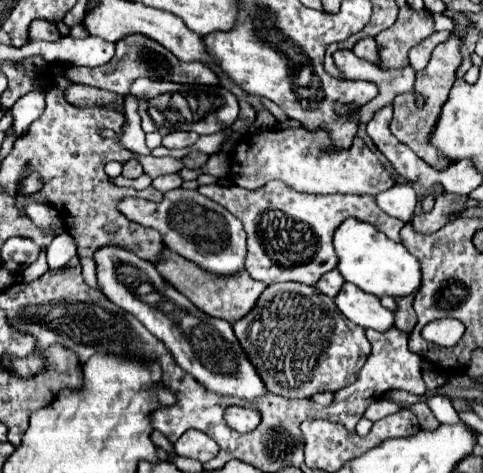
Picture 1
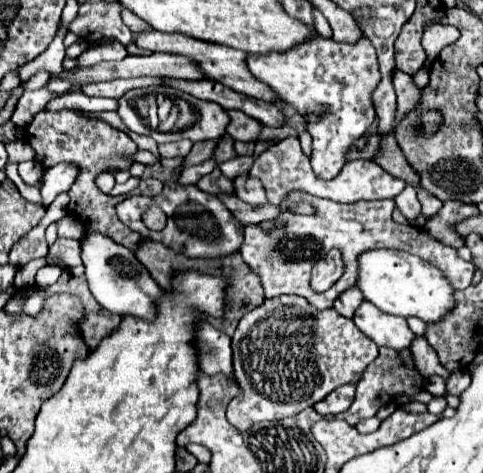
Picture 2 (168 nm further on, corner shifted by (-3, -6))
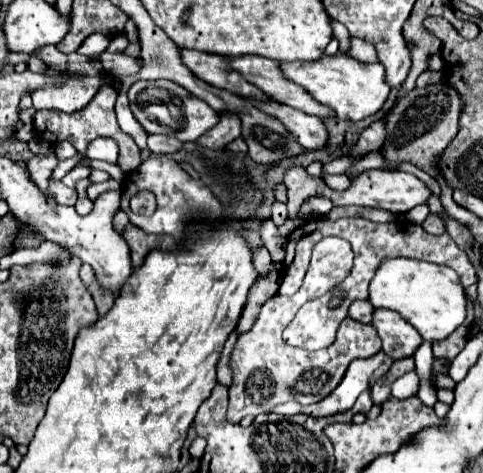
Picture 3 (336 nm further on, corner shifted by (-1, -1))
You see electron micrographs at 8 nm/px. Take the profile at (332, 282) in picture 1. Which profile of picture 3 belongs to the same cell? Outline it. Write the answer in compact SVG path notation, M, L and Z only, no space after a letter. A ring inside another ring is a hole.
M353 301L349 307L349 317L359 323L371 323L371 313L373 305L369 305L369 301Z

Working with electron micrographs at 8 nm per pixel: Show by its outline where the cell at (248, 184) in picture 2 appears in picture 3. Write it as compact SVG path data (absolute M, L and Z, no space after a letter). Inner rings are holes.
M275 201L275 203L271 205L271 219L273 219L277 225L281 225L281 223L287 219L287 207L285 207L285 203Z

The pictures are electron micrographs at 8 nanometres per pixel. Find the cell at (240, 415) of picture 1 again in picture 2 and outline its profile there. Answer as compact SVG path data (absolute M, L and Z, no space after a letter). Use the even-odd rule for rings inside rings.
M279 296L267 298L259 308L251 310L241 318L235 338L231 338L233 348L233 380L241 388L241 394L229 402L227 420L237 430L247 430L249 426L263 420L281 420L299 410L315 406L327 394L343 384L357 384L363 376L363 370L377 358L377 346L367 338L353 320L343 318L335 310L315 312L309 318L297 316L299 310L315 310L301 296Z

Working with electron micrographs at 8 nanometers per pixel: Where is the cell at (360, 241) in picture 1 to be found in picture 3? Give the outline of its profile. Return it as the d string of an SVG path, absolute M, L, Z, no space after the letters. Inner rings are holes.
M393 257L381 261L369 285L369 303L397 311L411 323L425 341L441 341L449 337L465 321L465 289L453 269L429 261L409 257Z

